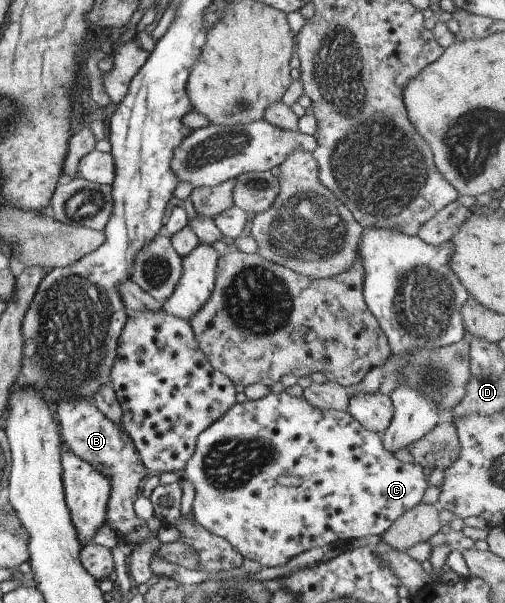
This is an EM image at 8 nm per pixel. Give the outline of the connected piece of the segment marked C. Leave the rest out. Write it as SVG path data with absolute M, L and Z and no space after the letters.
M286 392L270 393L256 400L246 400L242 403L235 402L217 421L204 429L196 437L193 455L189 457L182 469L181 478L187 479L193 487L194 498L191 502L191 514L203 529L209 533L227 540L241 557L255 561L259 567L275 567L285 565L291 557L308 551L313 547L323 547L337 541L353 541L371 535L379 535L391 527L395 519L407 513L411 507L421 503L421 497L427 489L426 476L423 475L422 466L417 462L401 463L389 451L383 449L380 442L381 436L365 429L357 423L346 411L320 410L311 407L301 397L294 397Z

